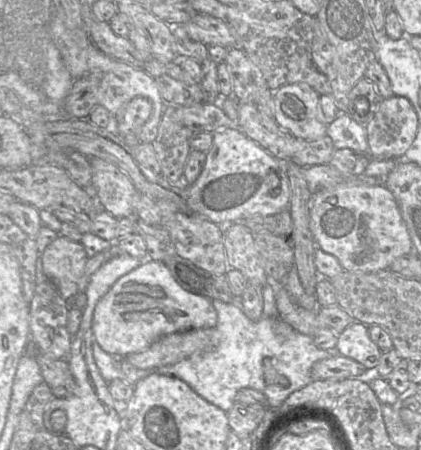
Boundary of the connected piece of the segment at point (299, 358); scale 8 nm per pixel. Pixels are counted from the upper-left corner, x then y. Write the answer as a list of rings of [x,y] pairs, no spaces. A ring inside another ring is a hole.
[[[211,300],[217,312],[217,324],[215,330],[218,332],[218,346],[213,351],[207,351],[200,356],[193,356],[182,360],[174,365],[161,366],[153,369],[138,369],[129,364],[125,357],[115,357],[105,352],[93,336],[92,349],[95,363],[106,382],[120,379],[130,386],[135,386],[138,381],[152,373],[158,373],[179,378],[186,382],[198,395],[217,406],[226,413],[232,409],[236,401],[236,395],[242,388],[253,388],[264,393],[268,400],[268,407],[279,408],[293,392],[303,388],[313,381],[312,366],[332,354],[339,354],[335,350],[323,350],[318,348],[312,336],[296,331],[290,324],[277,317],[262,317],[259,321],[250,320],[243,312],[238,302],[225,303],[220,300]],[[272,358],[275,370],[289,379],[289,386],[283,387],[275,384],[267,384],[263,371],[263,359]]]

